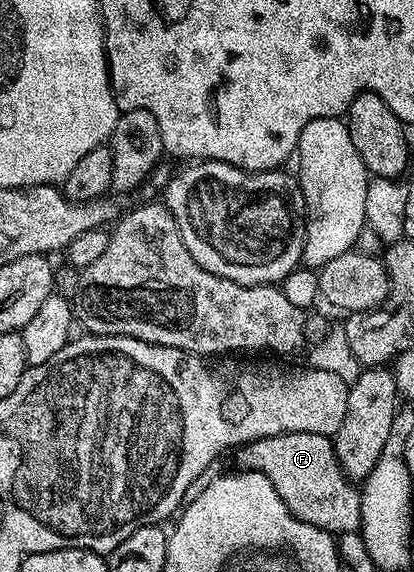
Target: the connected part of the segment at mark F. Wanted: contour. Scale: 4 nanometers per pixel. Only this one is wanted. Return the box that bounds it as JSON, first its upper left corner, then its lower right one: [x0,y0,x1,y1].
[236,431,361,536]

